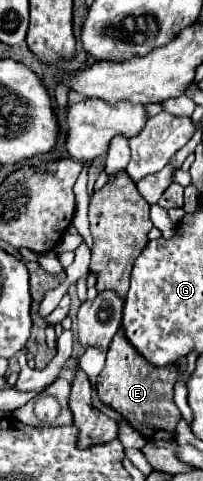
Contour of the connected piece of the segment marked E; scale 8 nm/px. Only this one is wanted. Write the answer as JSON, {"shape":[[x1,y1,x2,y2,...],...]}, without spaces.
{"shape":[[118,332,108,348,106,364,98,374,98,396,106,406,120,412,146,440,174,440,176,424,180,422,180,410,174,404,174,384,176,368,150,368,150,364,126,344,122,332]]}

